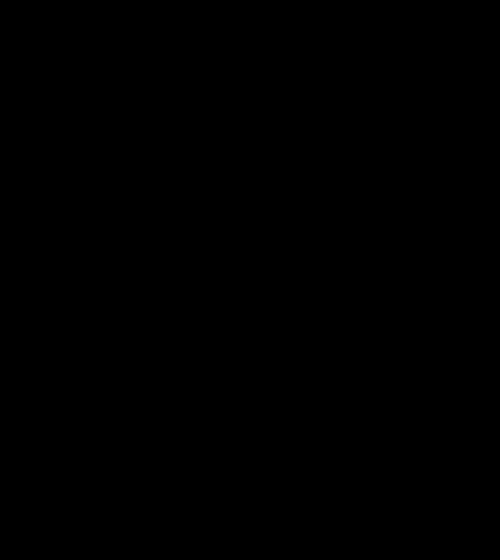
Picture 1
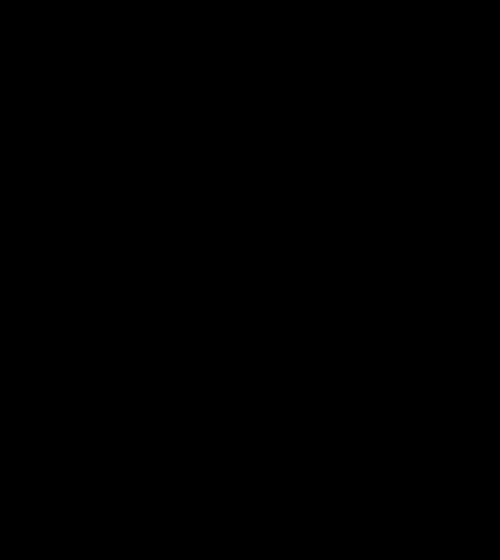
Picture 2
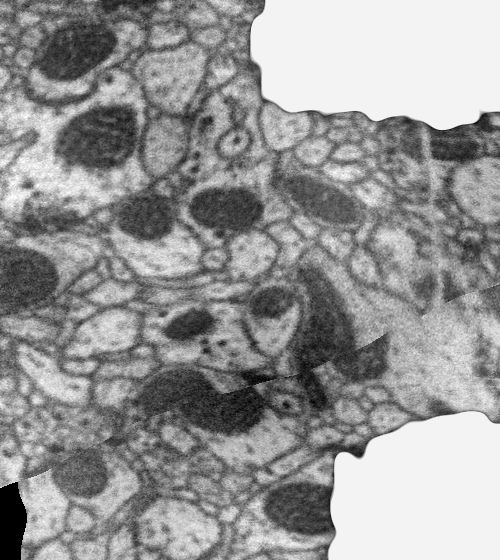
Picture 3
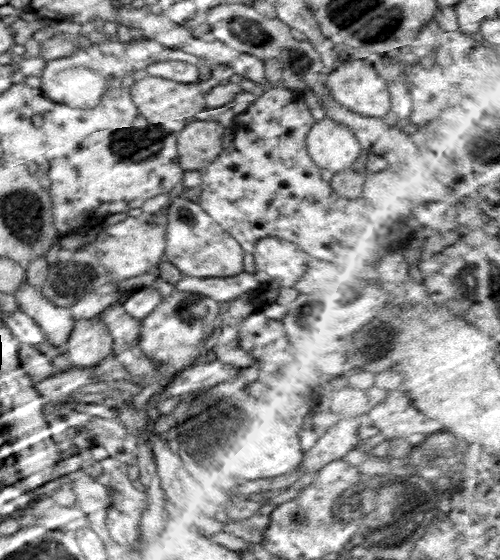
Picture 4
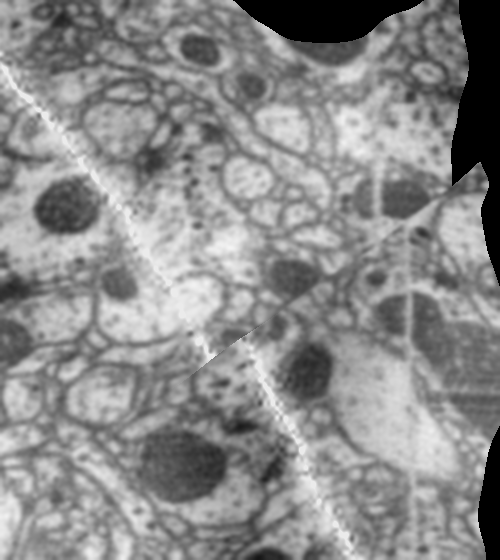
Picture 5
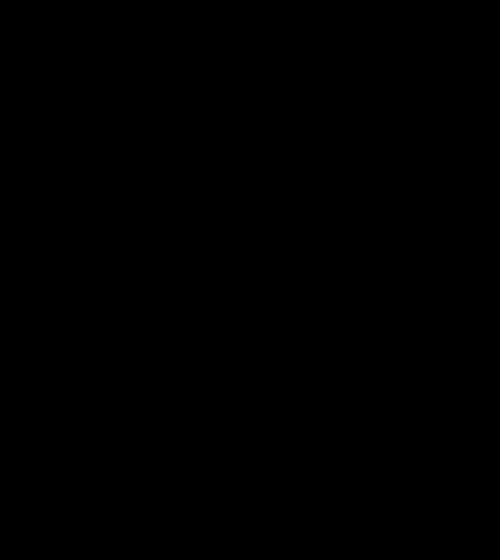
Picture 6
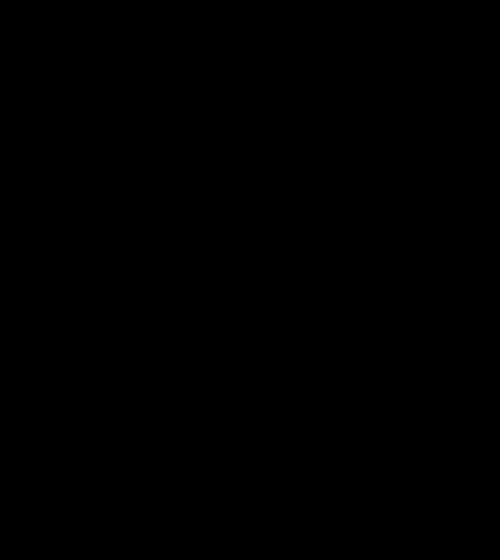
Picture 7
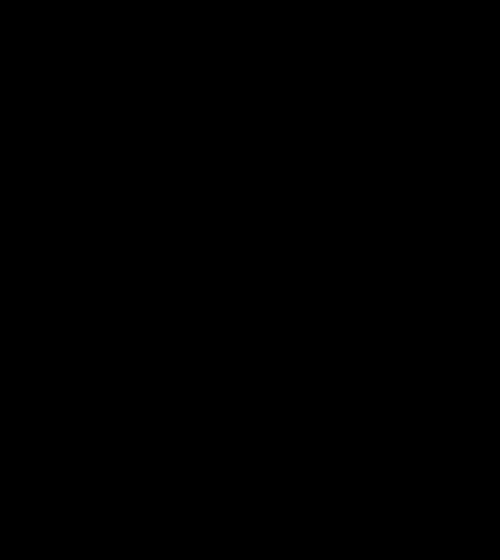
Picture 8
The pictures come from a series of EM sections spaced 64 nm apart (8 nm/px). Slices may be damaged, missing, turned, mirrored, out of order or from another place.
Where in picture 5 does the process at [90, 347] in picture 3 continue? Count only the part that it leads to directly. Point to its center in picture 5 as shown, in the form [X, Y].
[104, 398]

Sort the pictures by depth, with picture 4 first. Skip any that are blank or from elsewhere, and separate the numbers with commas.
4, 5, 3

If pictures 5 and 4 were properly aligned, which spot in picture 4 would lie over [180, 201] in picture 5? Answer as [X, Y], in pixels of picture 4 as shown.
[260, 166]

